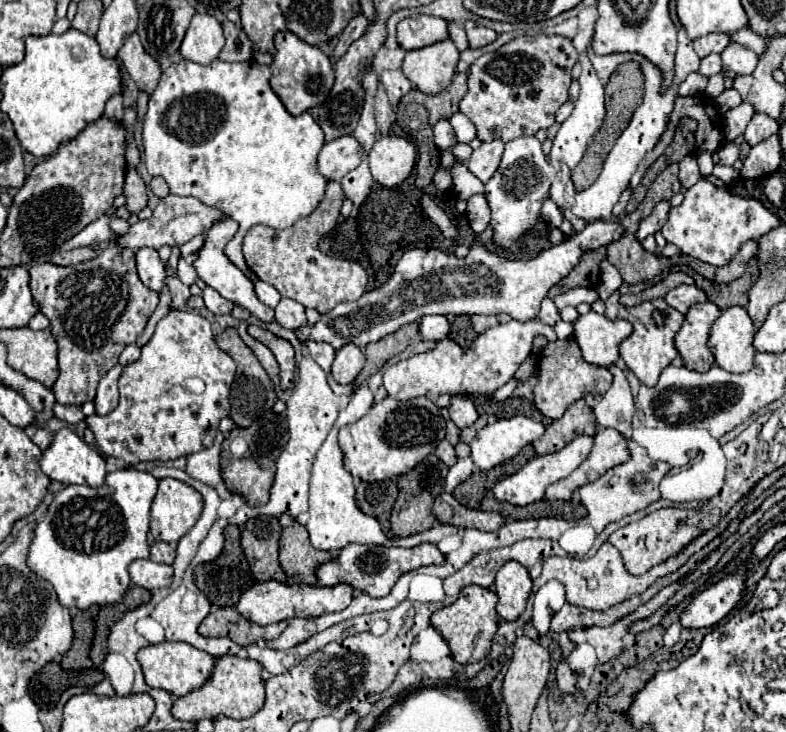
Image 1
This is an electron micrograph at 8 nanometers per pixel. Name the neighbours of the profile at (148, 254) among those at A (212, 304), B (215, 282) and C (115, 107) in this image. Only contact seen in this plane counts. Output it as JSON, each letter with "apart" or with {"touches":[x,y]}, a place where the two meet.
{"A":"apart","B":"apart","C":"apart"}

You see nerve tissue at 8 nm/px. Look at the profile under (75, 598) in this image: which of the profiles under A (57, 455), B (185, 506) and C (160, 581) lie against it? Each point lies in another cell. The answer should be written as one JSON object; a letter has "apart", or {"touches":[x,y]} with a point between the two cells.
{"A":{"touches":[89,485]},"B":{"touches":[151,505]},"C":{"touches":[130,563]}}

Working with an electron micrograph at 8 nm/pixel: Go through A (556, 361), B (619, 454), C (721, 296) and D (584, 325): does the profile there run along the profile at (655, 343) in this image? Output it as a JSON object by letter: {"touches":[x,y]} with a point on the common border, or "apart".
{"A":"apart","B":"apart","C":"apart","D":{"touches":[625,337]}}

